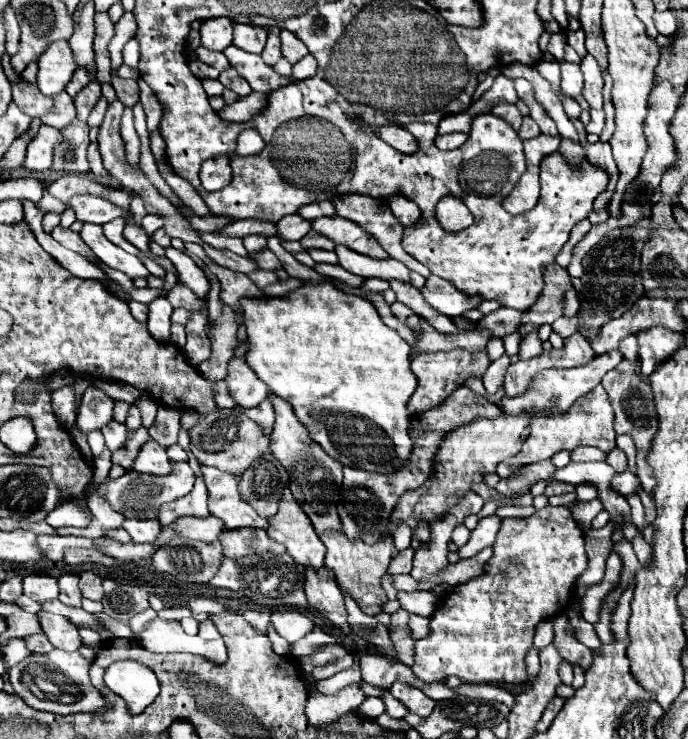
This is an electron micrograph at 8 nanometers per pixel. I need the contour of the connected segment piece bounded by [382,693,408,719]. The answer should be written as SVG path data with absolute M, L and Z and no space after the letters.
M384 693L384 697L382 697L382 701L386 703L386 713L390 715L390 717L406 717L408 715L408 709L398 701L398 699L394 699L390 693Z

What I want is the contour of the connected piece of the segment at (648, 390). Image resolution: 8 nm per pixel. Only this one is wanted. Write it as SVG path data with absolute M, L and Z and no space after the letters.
M634 335L630 337L624 337L622 343L620 343L620 351L624 355L622 363L608 371L606 377L602 379L602 385L604 389L608 391L608 397L610 397L610 403L612 403L612 409L614 409L614 429L616 434L630 435L636 443L636 451L638 451L638 479L642 483L642 487L646 489L646 493L652 493L652 487L656 485L656 477L654 477L654 471L652 467L648 465L646 461L646 455L652 447L652 439L658 431L658 419L656 419L656 409L654 409L654 401L652 401L652 387L644 381L640 381L638 373L636 373L636 363L638 363L638 341Z

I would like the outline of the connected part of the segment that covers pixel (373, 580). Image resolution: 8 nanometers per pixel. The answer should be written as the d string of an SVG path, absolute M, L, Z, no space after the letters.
M332 531L332 533L322 533L320 535L322 543L326 545L326 561L324 565L330 567L336 575L336 581L342 589L346 589L354 601L358 603L358 607L364 611L364 613L370 613L370 615L376 615L380 613L380 605L386 603L386 595L384 595L384 589L380 587L380 577L386 573L388 569L388 563L392 559L392 555L396 553L396 547L394 547L394 541L392 541L392 535L384 535L376 545L366 545L364 541L360 539L354 539L350 541L348 537L344 537L344 531Z

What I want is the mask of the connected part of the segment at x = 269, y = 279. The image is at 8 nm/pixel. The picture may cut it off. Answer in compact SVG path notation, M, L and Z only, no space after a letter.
M256 269L256 273L250 273L248 275L260 289L264 289L266 285L270 285L270 283L276 283L276 273L274 271L264 271L264 269Z

